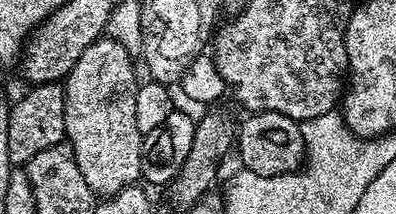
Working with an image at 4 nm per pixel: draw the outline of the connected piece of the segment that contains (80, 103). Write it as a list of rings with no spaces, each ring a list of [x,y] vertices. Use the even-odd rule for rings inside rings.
[[[103,38],[80,54],[80,62],[64,81],[66,140],[76,154],[84,182],[99,197],[114,196],[142,180],[142,138],[137,129],[136,102],[140,81],[130,65],[132,53],[120,42]]]

